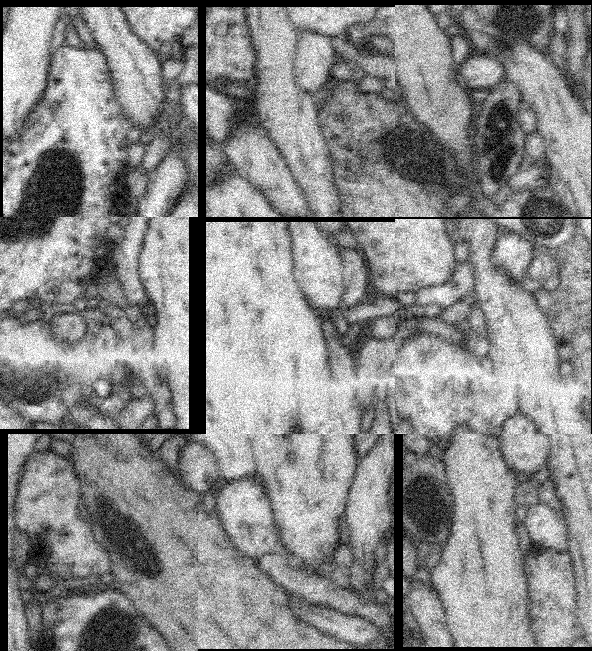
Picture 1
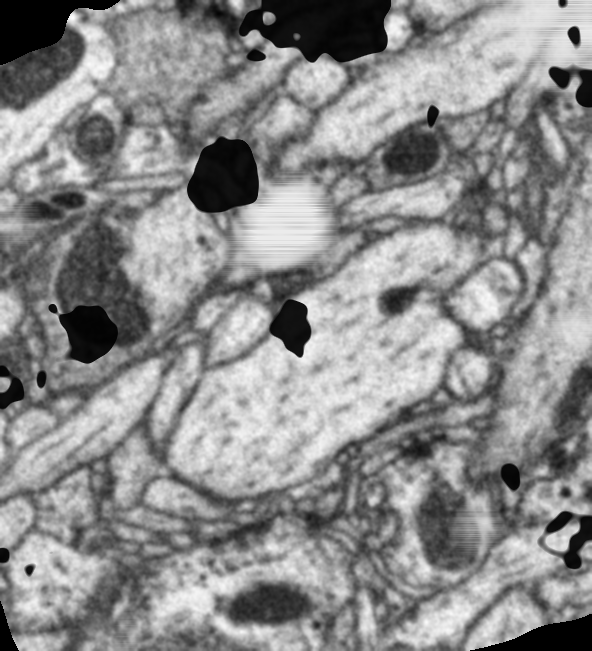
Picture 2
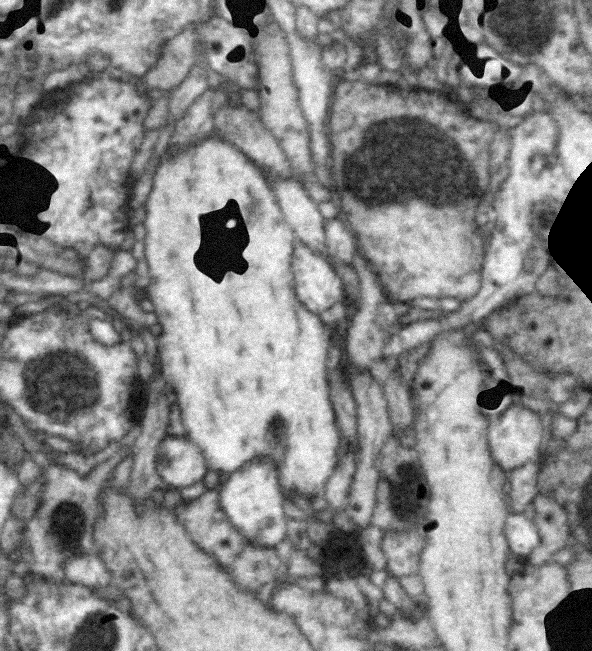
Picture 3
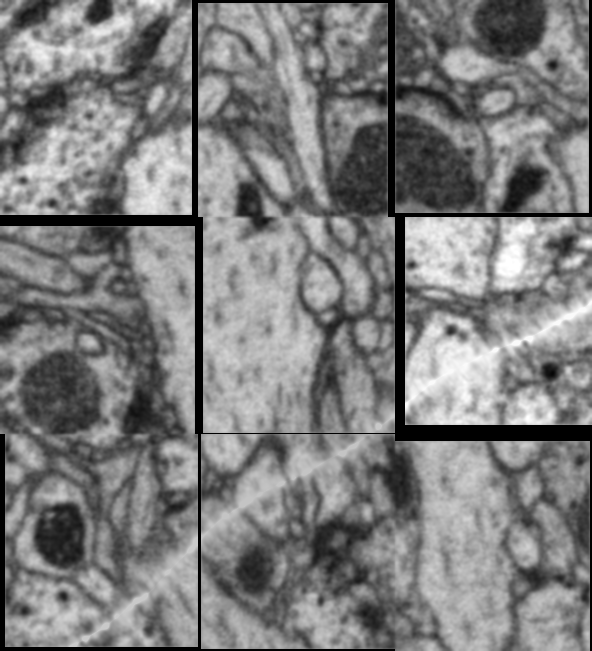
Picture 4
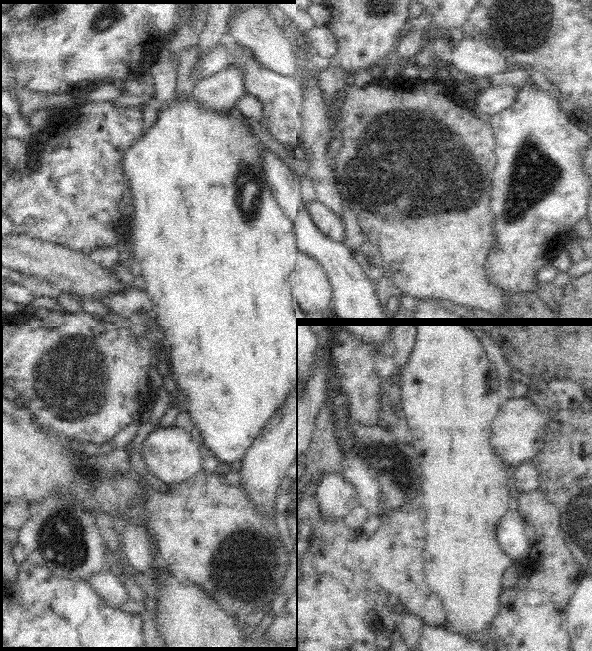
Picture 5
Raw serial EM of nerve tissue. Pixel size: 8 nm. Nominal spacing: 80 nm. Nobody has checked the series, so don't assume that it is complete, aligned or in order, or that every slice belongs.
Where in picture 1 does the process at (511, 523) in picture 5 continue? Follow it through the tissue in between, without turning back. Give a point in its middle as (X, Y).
(547, 529)

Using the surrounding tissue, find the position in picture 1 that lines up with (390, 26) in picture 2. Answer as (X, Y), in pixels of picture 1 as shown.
(547, 525)

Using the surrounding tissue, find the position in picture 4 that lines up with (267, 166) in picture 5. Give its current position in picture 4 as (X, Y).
(263, 166)

